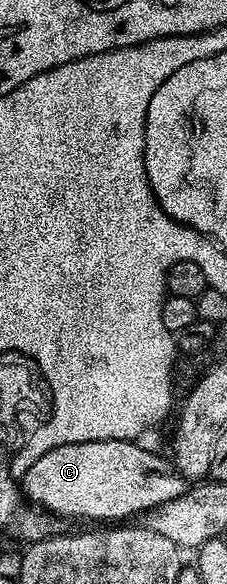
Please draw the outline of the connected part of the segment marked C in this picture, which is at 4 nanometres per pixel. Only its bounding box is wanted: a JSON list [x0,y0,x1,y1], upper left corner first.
[21,440,188,522]

